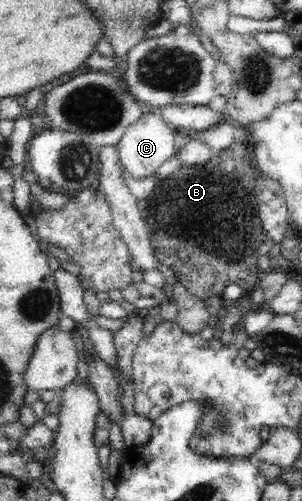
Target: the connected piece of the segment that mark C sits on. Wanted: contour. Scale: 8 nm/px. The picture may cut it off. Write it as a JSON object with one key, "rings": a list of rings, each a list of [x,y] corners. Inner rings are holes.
{"rings":[[[144,109],[140,119],[128,127],[117,143],[121,163],[135,179],[154,175],[155,171],[178,150],[175,141],[177,132],[177,129],[164,121],[158,111]]]}

